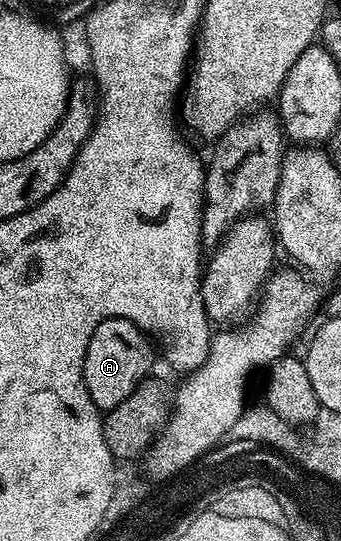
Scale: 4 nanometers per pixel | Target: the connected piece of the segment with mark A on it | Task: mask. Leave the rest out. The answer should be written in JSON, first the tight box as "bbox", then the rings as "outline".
{"bbox":[83,318,151,412],"outline":[[[109,318],[101,322],[93,330],[93,338],[89,338],[89,350],[85,350],[85,362],[83,363],[83,385],[87,388],[87,398],[99,407],[100,412],[113,411],[129,398],[140,383],[146,380],[151,371],[151,344],[147,333],[140,330],[136,324],[125,318]]]}

